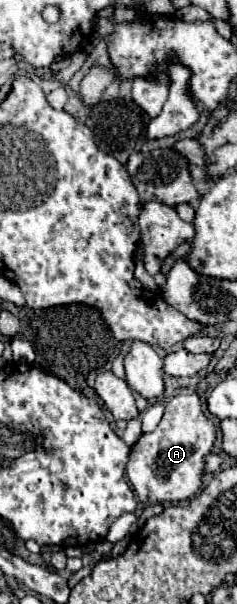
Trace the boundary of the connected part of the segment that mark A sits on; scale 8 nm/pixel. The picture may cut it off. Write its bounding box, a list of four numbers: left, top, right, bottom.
[127,393,217,503]

